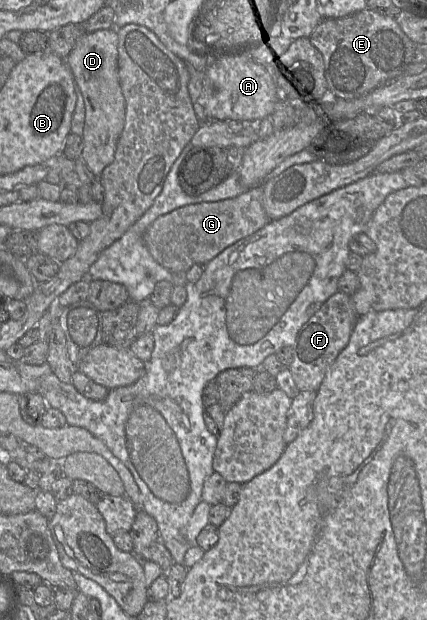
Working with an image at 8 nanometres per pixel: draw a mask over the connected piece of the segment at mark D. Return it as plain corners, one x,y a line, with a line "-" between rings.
116,28
85,33
66,58
85,103
85,124
81,159
100,178
115,157
118,139
125,125
126,102
119,82
118,34

